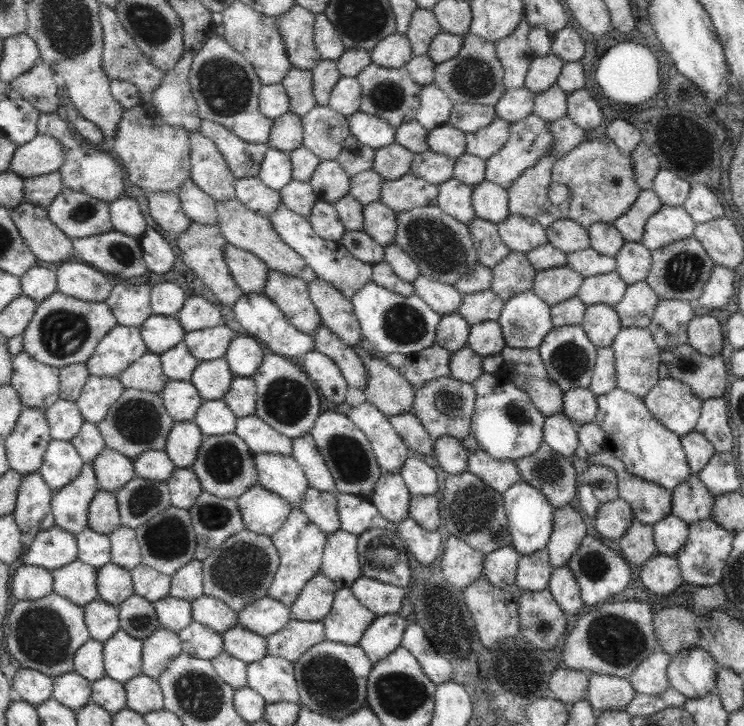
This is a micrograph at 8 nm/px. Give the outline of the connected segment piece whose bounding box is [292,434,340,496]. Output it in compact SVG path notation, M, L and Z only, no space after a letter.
M309 434L294 439L292 456L306 472L311 487L332 492L335 496L338 496L340 490L338 489L337 480L327 467L325 458L319 451L313 435Z

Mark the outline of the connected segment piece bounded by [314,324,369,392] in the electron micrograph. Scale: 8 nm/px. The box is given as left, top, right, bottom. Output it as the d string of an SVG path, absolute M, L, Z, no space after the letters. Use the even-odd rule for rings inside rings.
M323 324L315 333L314 339L316 351L326 353L333 359L335 364L342 369L343 377L346 378L348 385L364 392L367 387L367 380L369 380L368 370L355 349L347 345L347 342Z

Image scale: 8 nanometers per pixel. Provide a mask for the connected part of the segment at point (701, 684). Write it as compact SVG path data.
M696 643L695 646L680 650L675 656L671 657L666 668L668 686L687 699L701 698L703 695L714 691L717 667L713 657L702 646L702 643Z

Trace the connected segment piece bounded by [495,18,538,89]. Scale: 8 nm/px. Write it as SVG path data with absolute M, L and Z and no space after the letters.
M523 18L522 23L511 36L495 42L499 58L506 69L504 83L507 89L526 86L526 76L531 63L538 57L530 45L531 29L531 24Z

